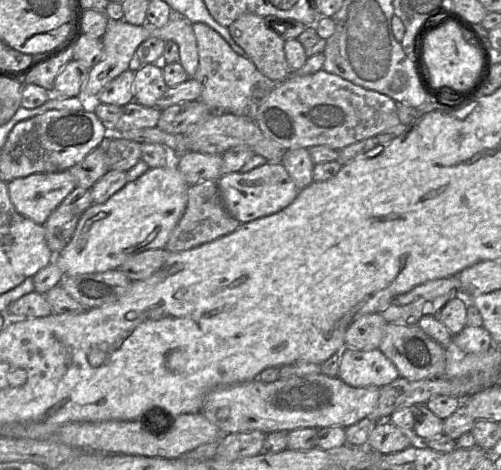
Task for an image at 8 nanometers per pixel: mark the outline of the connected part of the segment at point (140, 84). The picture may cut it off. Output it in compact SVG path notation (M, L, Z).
M162 63L144 64L135 70L134 100L146 107L156 107L167 85L162 74Z

